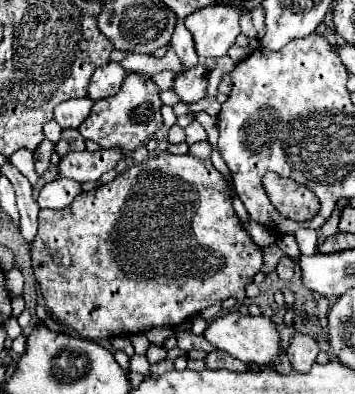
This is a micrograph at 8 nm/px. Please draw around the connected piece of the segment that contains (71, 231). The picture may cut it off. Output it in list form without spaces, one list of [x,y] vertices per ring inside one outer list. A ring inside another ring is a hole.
[[[163,151],[153,159],[147,159],[135,167],[127,167],[111,183],[105,183],[89,193],[79,193],[75,201],[65,209],[41,209],[39,231],[35,235],[35,241],[31,243],[31,265],[51,317],[61,325],[69,327],[79,337],[101,339],[101,337],[119,337],[119,335],[139,335],[151,329],[151,325],[173,329],[183,321],[187,321],[191,315],[199,313],[201,309],[221,303],[227,297],[233,297],[237,299],[237,303],[243,303],[245,287],[253,281],[253,275],[263,265],[263,253],[253,243],[249,233],[239,233],[239,219],[235,215],[233,199],[229,195],[231,189],[233,189],[231,183],[213,167],[211,159],[197,159],[191,155],[173,155]]]

